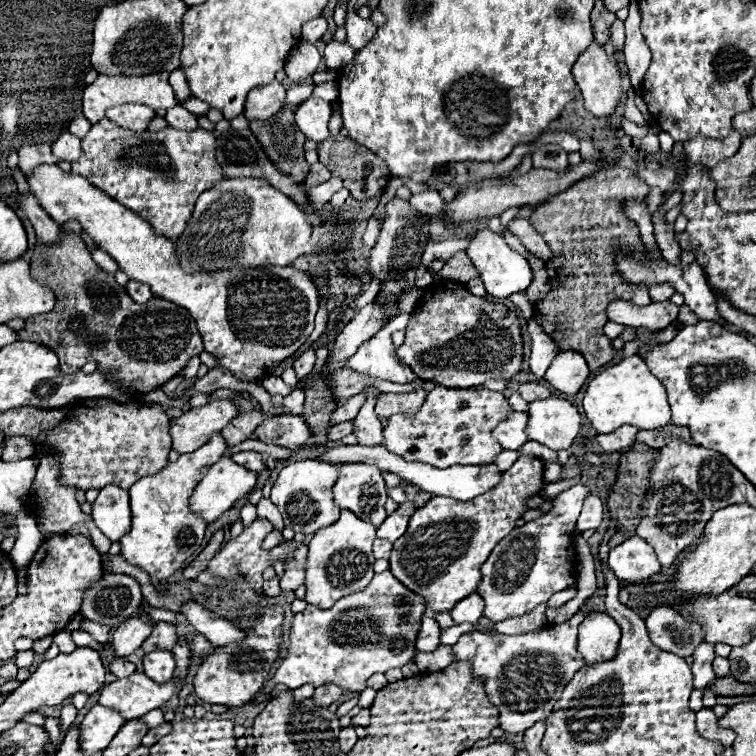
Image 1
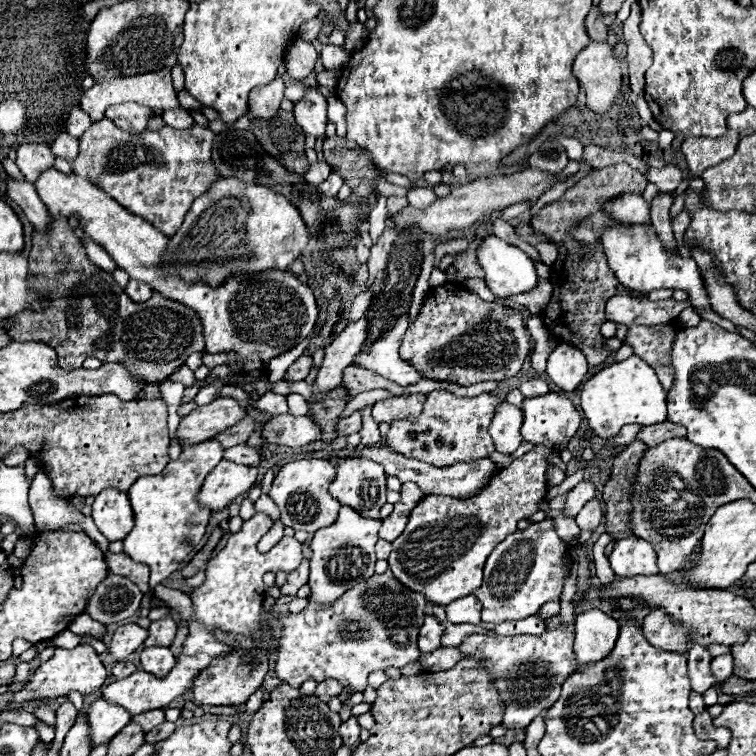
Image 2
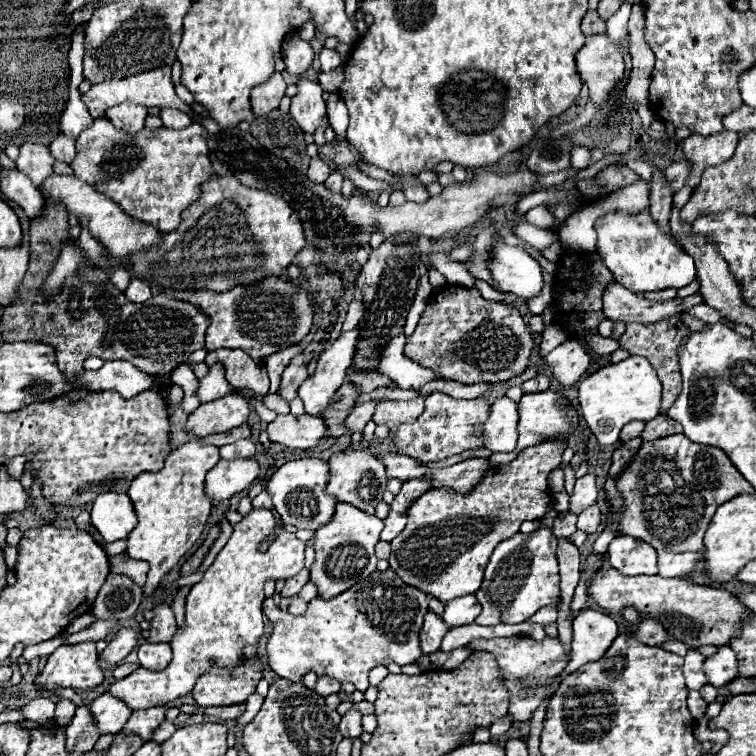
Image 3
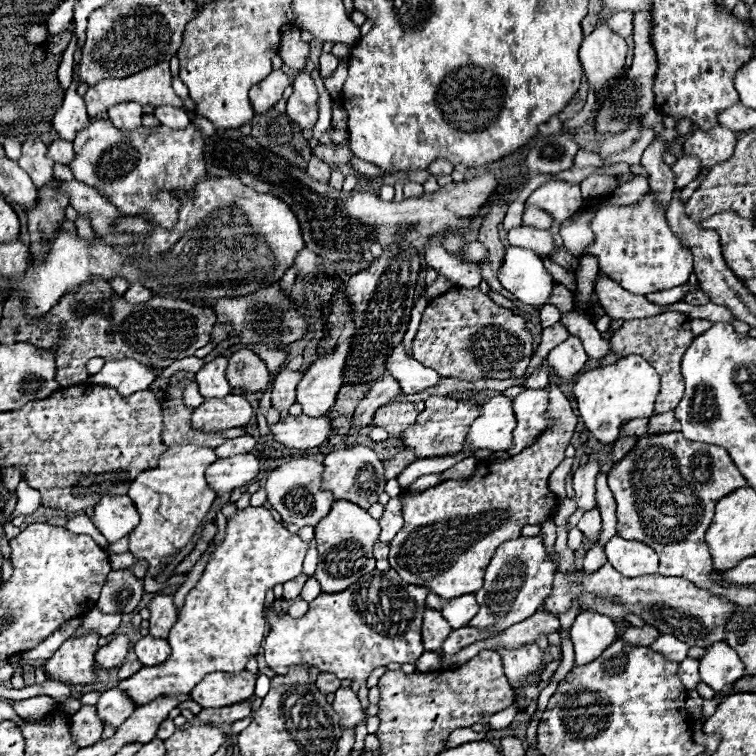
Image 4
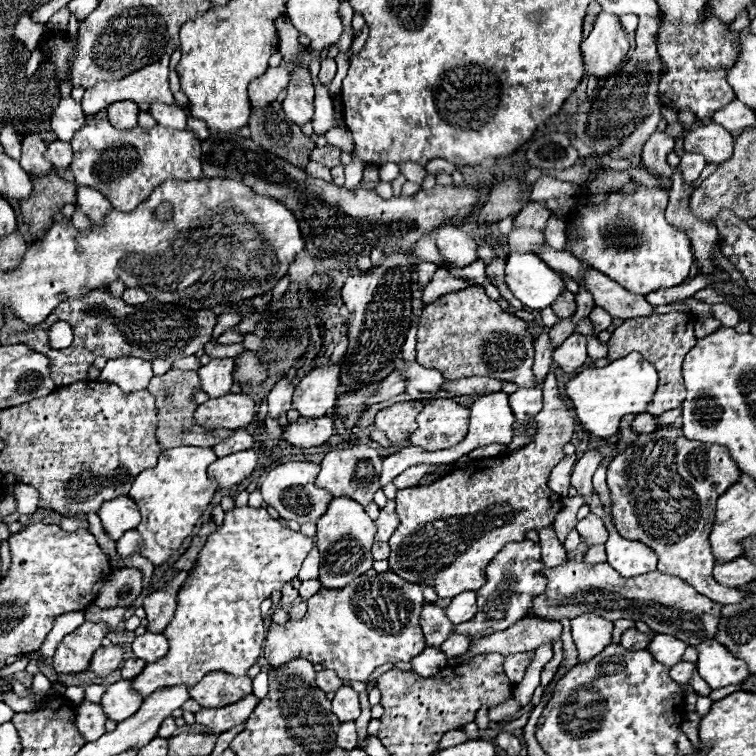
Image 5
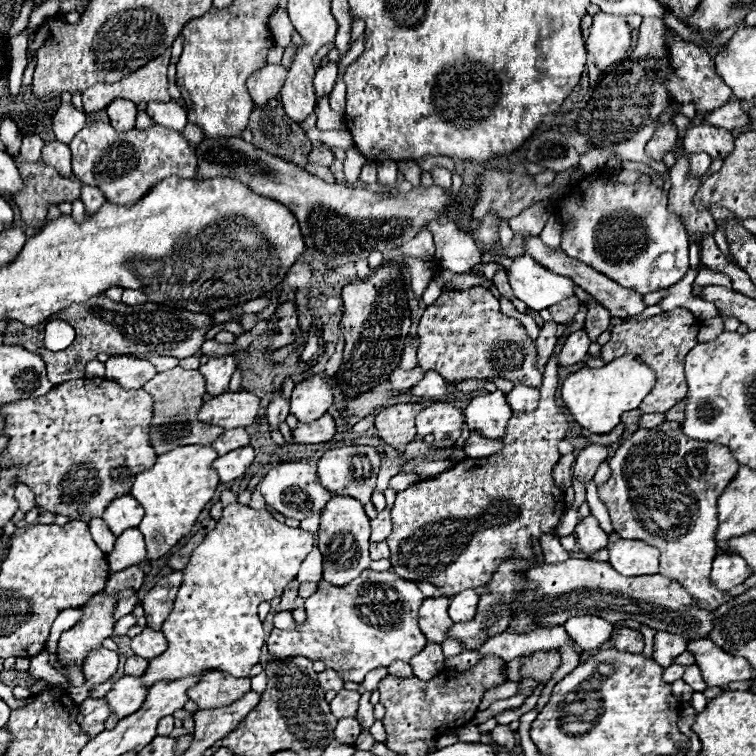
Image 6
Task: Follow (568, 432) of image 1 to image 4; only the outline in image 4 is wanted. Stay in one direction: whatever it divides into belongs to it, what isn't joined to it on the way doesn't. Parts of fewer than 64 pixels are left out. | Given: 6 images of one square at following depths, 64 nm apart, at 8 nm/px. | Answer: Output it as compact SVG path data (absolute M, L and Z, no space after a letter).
M524 388L518 398L514 398L514 412L518 418L518 426L514 428L514 446L510 454L518 454L526 446L532 446L538 440L538 434L550 426L550 418L546 418L548 410L548 390L530 390Z

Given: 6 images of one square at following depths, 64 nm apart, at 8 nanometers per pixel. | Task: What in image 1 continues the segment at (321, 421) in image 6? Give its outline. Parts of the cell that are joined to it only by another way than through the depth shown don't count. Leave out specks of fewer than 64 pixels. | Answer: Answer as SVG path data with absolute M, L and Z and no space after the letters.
M272 416L264 420L256 430L254 436L266 444L296 448L310 440L310 428L300 416Z

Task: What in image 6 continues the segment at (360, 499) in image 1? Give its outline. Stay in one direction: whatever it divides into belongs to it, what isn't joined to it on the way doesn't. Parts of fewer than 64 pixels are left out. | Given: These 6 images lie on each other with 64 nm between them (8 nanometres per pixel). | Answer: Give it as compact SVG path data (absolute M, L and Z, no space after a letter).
M344 446L328 450L318 460L318 480L332 494L346 494L358 498L362 504L368 504L376 488L376 478L380 470L380 456L374 446Z

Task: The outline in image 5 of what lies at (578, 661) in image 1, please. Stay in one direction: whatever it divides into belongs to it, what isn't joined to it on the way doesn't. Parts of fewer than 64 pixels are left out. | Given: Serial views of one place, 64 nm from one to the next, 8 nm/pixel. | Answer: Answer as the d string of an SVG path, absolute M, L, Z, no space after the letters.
M530 650L530 652L520 652L520 654L514 654L514 656L506 656L506 660L504 660L504 670L506 670L506 676L510 678L512 684L522 682L522 678L524 678L528 666L532 664L534 656L536 656L534 650Z

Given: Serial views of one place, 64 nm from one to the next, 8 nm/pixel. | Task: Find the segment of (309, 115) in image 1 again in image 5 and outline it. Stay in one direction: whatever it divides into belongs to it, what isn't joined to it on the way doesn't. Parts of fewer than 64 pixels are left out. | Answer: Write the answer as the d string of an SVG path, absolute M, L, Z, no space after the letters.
M298 66L288 84L288 96L282 102L286 116L292 122L298 122L298 126L306 124L314 116L314 86L310 72L302 66Z

